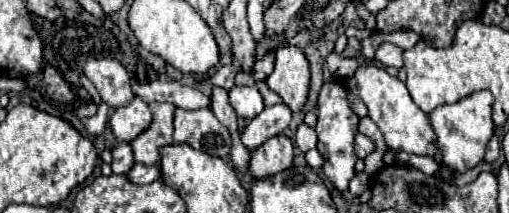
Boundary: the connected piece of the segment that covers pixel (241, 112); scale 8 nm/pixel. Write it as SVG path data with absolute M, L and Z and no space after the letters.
M231 87L229 89L229 105L243 119L253 119L263 111L263 99L255 87Z

